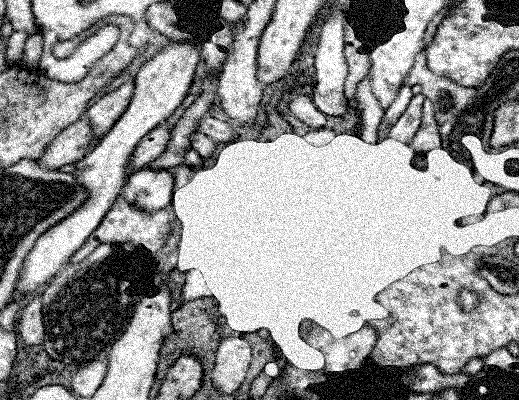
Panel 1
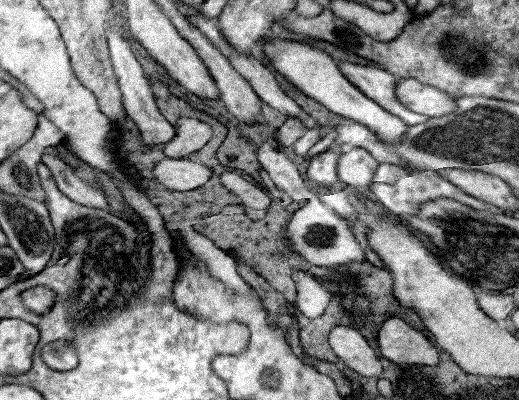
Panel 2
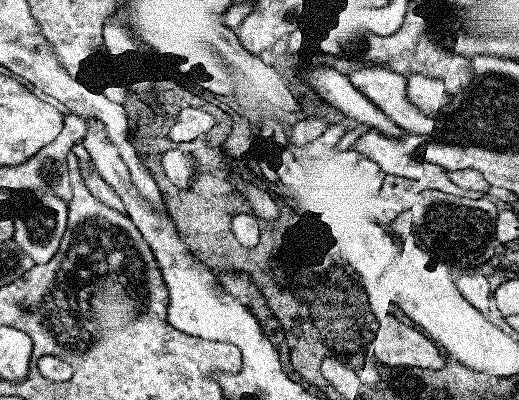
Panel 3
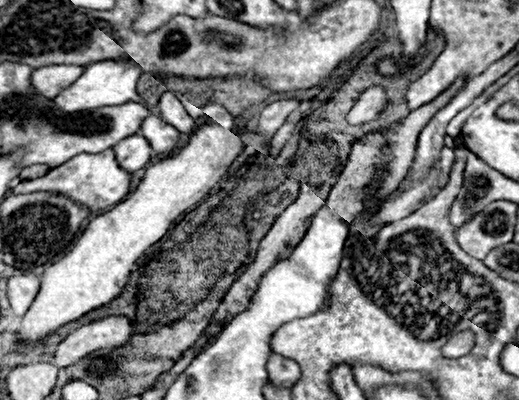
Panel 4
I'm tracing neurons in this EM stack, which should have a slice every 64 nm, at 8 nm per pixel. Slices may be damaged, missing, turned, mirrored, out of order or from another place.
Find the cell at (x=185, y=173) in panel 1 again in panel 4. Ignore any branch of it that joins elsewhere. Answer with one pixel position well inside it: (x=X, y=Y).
(x=163, y=138)

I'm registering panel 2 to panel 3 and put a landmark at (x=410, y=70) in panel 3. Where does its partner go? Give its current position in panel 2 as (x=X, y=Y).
(x=407, y=76)

